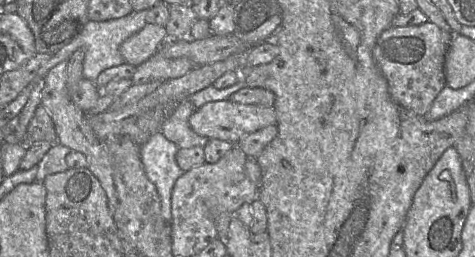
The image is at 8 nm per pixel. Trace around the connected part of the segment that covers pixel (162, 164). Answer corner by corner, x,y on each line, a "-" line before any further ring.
161,131
152,135
141,146
141,158
148,179
156,186
161,199
162,215
172,225
171,196
177,179
183,171
177,161
179,147

